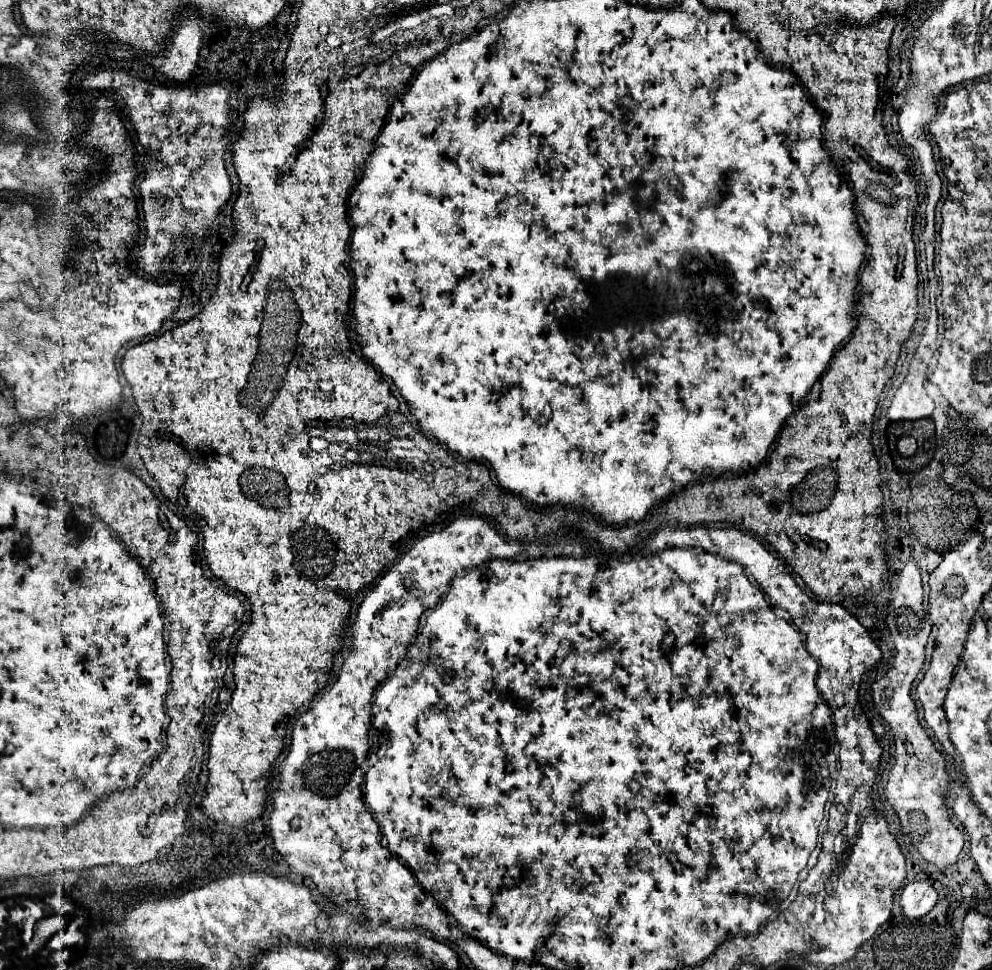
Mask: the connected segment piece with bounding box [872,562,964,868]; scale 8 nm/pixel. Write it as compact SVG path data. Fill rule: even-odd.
M908 562L900 572L900 582L896 594L890 602L888 612L888 628L894 640L896 658L894 666L888 670L884 678L874 682L872 698L878 708L878 714L890 724L896 734L896 764L890 772L890 780L886 784L886 798L894 806L900 816L902 832L912 840L914 848L938 868L952 866L958 860L958 854L964 846L964 834L950 820L950 812L944 804L948 788L952 784L950 774L946 770L944 756L936 750L932 738L926 734L922 726L918 726L916 704L910 696L910 688L914 678L924 666L924 646L930 634L930 624L924 616L922 606L922 576L914 562Z

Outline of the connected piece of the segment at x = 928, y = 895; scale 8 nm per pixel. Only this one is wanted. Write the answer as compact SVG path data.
M928 880L910 882L904 886L904 890L900 894L902 912L910 920L916 920L916 918L922 918L924 914L928 914L934 908L936 900L938 900L938 894Z

